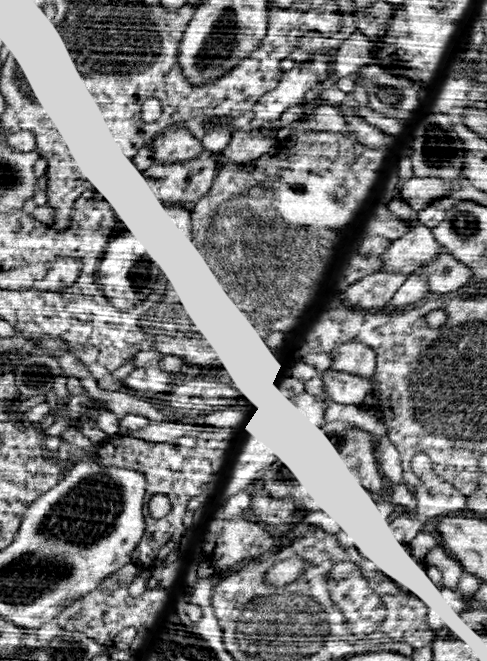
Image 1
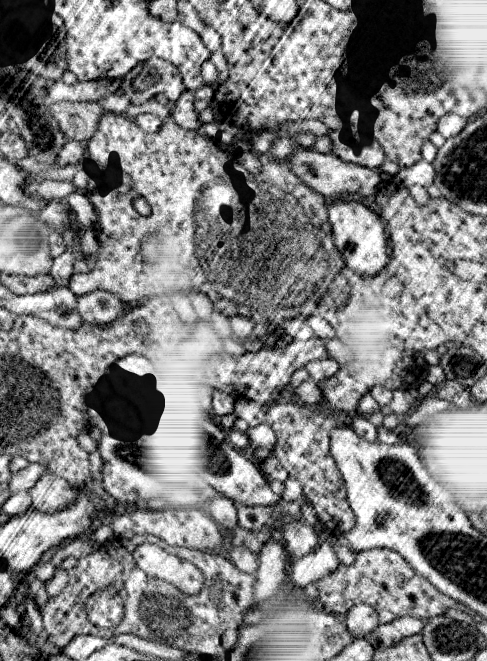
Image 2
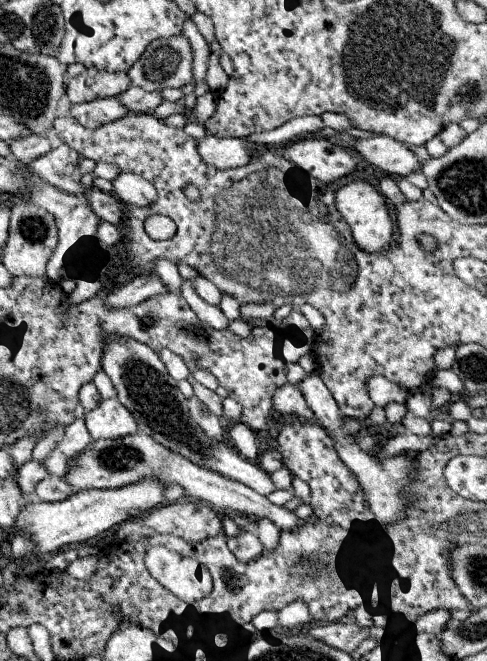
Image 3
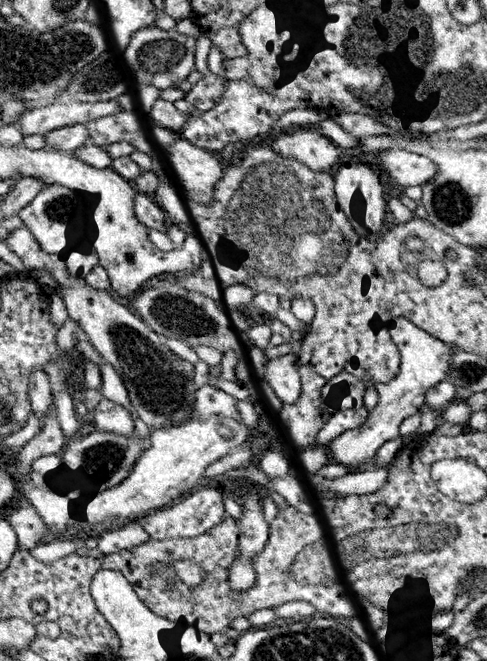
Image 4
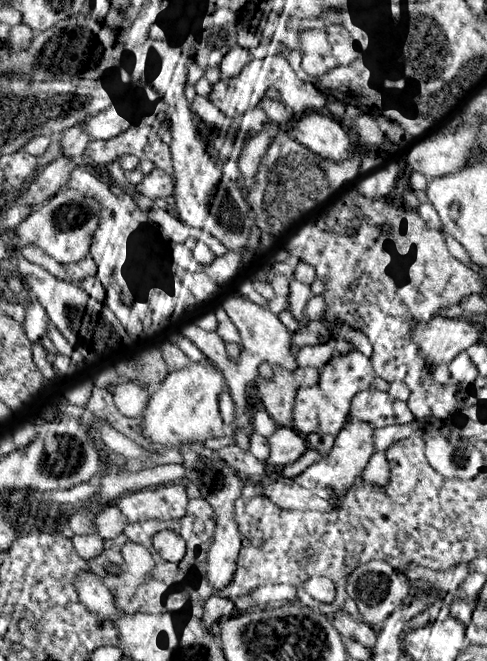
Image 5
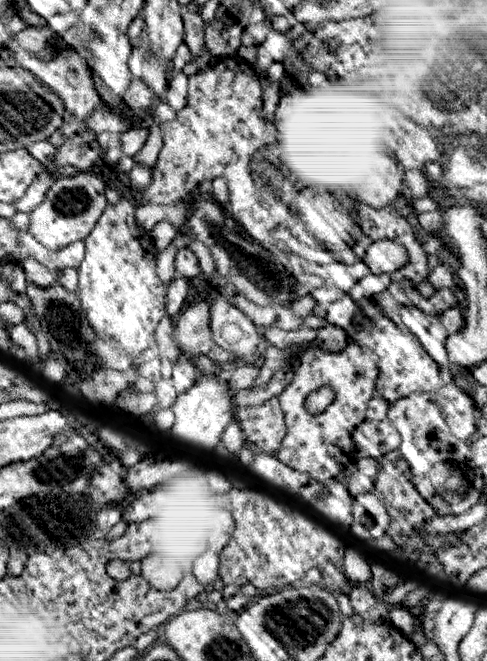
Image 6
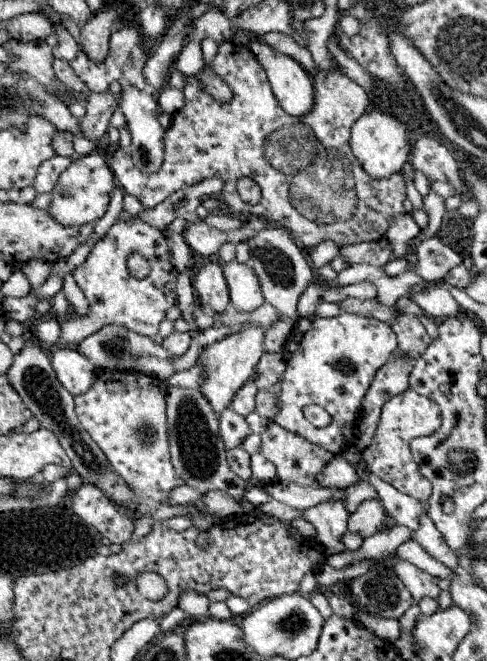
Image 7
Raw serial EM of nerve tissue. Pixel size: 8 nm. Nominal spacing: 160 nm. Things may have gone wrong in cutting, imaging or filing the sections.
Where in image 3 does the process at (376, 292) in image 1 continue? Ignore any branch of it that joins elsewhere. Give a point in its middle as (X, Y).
(139, 289)

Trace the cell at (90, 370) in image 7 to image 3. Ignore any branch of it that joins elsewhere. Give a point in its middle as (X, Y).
(109, 420)

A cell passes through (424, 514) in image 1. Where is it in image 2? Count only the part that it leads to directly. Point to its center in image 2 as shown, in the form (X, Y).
(51, 493)

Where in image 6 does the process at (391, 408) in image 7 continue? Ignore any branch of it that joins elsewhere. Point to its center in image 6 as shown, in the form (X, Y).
(393, 483)

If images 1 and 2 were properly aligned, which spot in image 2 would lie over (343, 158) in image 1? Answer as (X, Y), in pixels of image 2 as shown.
(176, 159)

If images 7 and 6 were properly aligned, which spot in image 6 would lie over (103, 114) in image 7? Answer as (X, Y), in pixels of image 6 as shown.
(97, 126)

